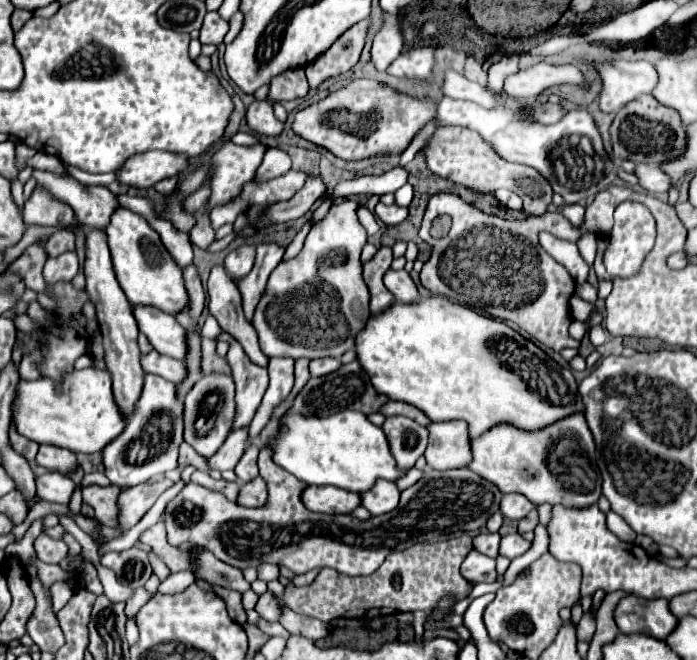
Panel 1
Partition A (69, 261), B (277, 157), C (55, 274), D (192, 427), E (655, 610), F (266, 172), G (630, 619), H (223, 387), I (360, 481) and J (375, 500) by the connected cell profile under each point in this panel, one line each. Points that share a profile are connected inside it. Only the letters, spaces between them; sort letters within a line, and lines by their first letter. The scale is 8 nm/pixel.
A C
B F
D H
E G
I
J

